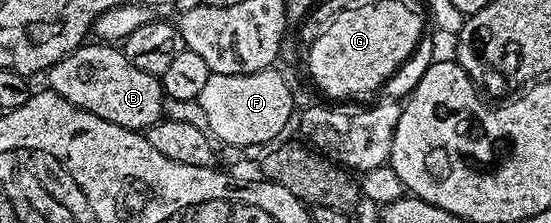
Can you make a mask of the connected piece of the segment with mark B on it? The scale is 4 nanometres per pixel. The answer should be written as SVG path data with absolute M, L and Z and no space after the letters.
M103 42L83 43L52 68L49 68L46 78L48 78L47 87L51 91L57 92L62 98L66 98L66 102L123 128L147 130L153 124L157 124L166 112L166 97L159 79L146 74L146 70L138 70L138 66L134 66L134 62L127 60L119 47Z

